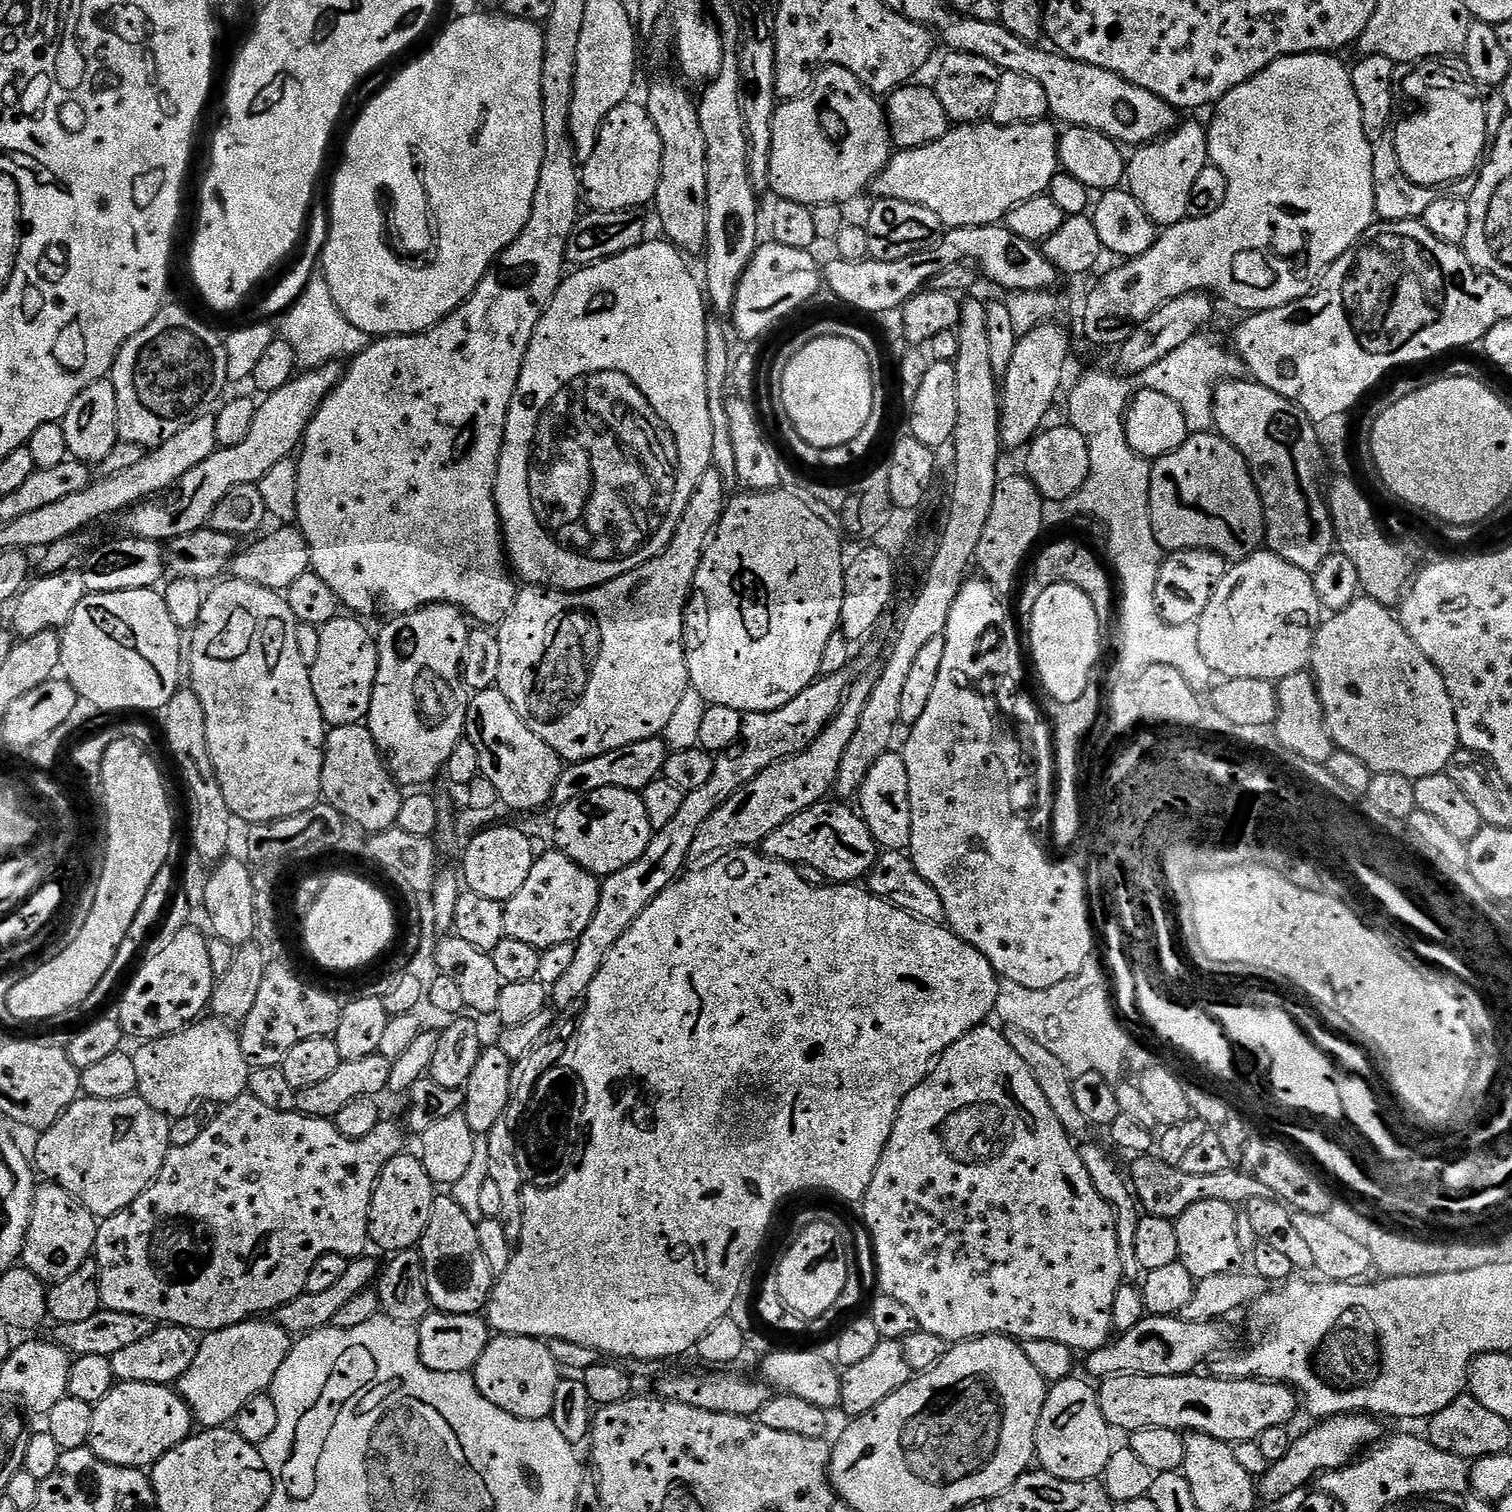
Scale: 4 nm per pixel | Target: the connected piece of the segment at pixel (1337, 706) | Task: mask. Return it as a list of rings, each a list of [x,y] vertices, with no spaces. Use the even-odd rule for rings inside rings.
[[[1358,598],[1340,612],[1333,612],[1316,629],[1312,643],[1310,671],[1320,695],[1324,724],[1333,745],[1366,762],[1373,774],[1393,772],[1414,782],[1447,769],[1450,758],[1460,748],[1454,702],[1442,682],[1442,674],[1418,650],[1406,634],[1393,609],[1376,600]]]

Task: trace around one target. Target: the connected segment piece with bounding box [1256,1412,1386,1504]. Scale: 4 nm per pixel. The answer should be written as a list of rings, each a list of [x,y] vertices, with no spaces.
[[[1347,1412],[1341,1416],[1329,1416],[1321,1419],[1305,1436],[1297,1435],[1292,1442],[1292,1448],[1286,1458],[1273,1460],[1268,1465],[1266,1474],[1256,1480],[1256,1494],[1261,1501],[1276,1504],[1287,1496],[1292,1496],[1303,1484],[1317,1479],[1321,1474],[1334,1472],[1353,1463],[1365,1450],[1379,1445],[1385,1439],[1386,1433],[1379,1419],[1362,1412]]]

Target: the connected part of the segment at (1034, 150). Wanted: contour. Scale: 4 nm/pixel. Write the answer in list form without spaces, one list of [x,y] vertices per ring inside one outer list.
[[[1047,119],[1036,120],[1032,124],[994,124],[991,122],[981,122],[978,124],[962,124],[956,127],[953,127],[945,136],[942,138],[938,138],[934,142],[930,142],[926,146],[922,146],[921,148],[905,148],[903,150],[897,151],[893,154],[890,159],[888,159],[887,166],[881,170],[877,175],[876,179],[872,181],[870,185],[870,192],[873,192],[873,197],[882,199],[882,200],[905,200],[906,202],[910,202],[911,204],[917,204],[918,206],[922,206],[926,210],[930,210],[936,217],[939,218],[941,225],[945,229],[951,230],[954,228],[981,228],[982,226],[986,226],[987,224],[1000,224],[1001,221],[1007,217],[1009,210],[1011,210],[1014,206],[1018,206],[1018,202],[1026,202],[1030,198],[1034,198],[1035,196],[1043,196],[1047,193],[1048,187],[1050,186],[1050,182],[1054,179],[1057,174],[1058,169],[1060,168],[1060,136],[1058,135],[1058,128],[1055,123],[1048,124],[1049,121]]]

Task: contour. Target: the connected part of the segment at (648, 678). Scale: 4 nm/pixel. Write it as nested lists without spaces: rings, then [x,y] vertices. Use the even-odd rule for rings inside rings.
[[[709,468],[706,474],[702,474],[702,482],[698,482],[698,486],[694,490],[694,494],[690,498],[690,502],[686,506],[686,510],[682,514],[682,518],[676,527],[676,533],[672,535],[672,541],[664,547],[664,551],[659,556],[655,556],[653,560],[647,560],[644,564],[638,564],[634,570],[630,570],[626,574],[622,574],[618,578],[608,580],[604,584],[599,584],[597,588],[585,588],[583,592],[561,592],[553,590],[548,586],[524,586],[516,593],[516,601],[510,610],[510,614],[498,626],[498,637],[501,646],[501,662],[499,663],[498,676],[495,687],[500,689],[500,693],[510,702],[510,706],[514,706],[514,710],[522,719],[530,726],[530,730],[534,730],[534,734],[538,734],[538,738],[542,738],[542,742],[546,742],[560,756],[561,761],[575,762],[577,760],[585,760],[586,758],[594,758],[598,754],[606,754],[610,750],[618,750],[622,746],[630,746],[630,742],[642,742],[649,740],[663,733],[664,727],[670,722],[670,718],[674,718],[674,710],[678,707],[678,702],[682,702],[682,694],[686,694],[690,690],[688,683],[688,671],[686,670],[686,654],[684,653],[684,613],[688,607],[688,601],[692,594],[692,583],[698,574],[698,566],[700,560],[704,556],[704,549],[708,547],[710,537],[715,533],[716,528],[720,525],[720,519],[726,507],[726,495],[724,496],[724,488],[726,481],[722,478],[722,474],[716,468]]]

